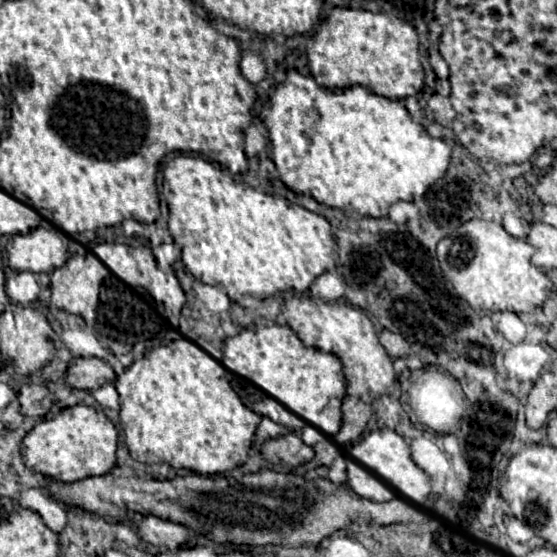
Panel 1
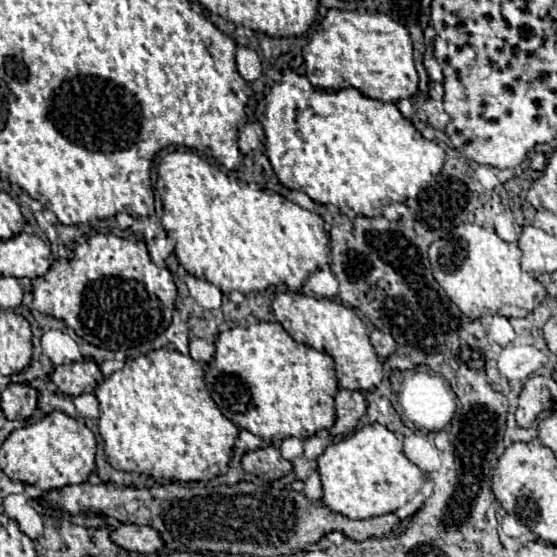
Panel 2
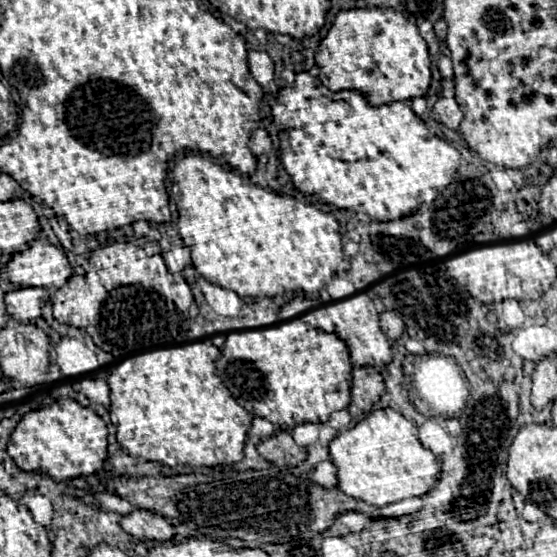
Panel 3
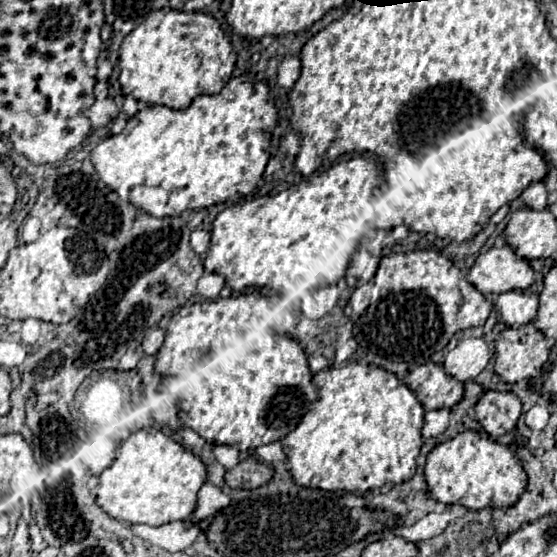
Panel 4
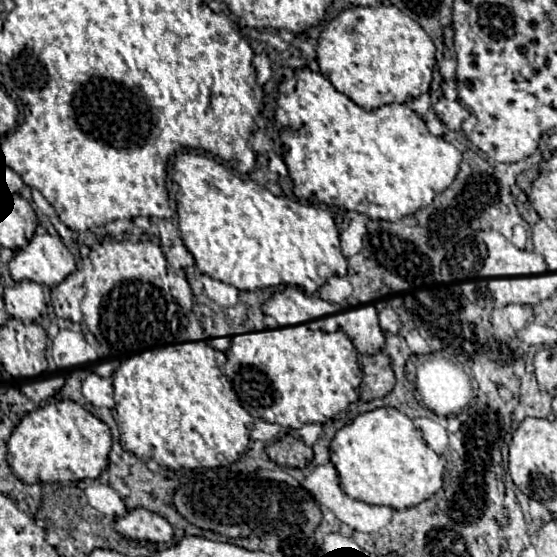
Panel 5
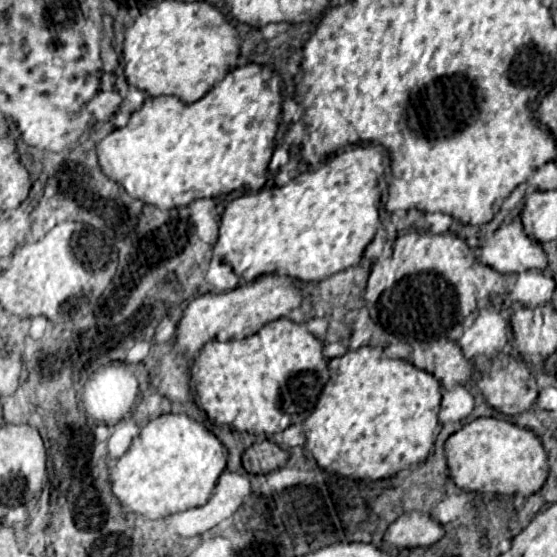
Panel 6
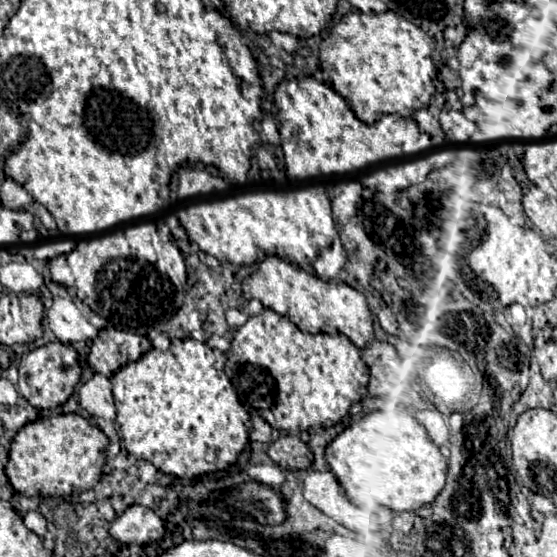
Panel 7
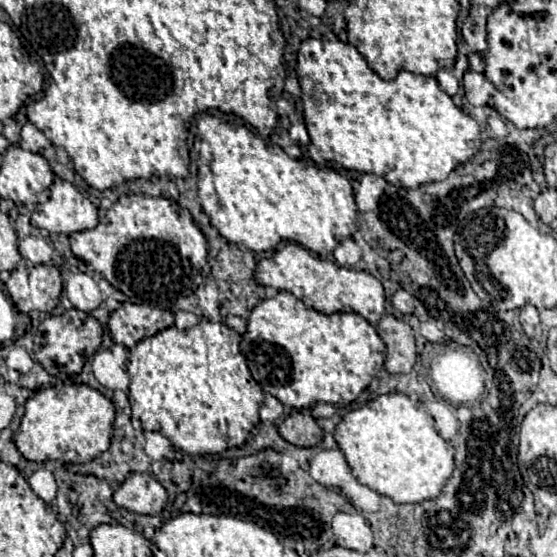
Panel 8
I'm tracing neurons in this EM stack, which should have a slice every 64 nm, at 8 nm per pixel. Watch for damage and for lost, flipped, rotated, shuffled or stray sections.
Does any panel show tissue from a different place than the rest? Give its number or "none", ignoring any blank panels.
none

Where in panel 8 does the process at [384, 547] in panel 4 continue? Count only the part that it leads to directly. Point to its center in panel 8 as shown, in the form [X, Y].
[141, 493]

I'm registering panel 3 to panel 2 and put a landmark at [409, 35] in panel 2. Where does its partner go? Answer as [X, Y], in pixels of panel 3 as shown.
[418, 33]

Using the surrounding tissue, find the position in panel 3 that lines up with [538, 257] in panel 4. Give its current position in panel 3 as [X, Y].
[4, 249]

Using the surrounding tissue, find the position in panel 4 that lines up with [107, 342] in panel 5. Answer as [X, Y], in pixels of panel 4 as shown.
[433, 346]

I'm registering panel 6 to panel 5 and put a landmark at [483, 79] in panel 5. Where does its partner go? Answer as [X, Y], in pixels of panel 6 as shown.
[74, 71]

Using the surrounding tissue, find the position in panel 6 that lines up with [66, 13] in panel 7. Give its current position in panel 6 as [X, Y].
[490, 2]

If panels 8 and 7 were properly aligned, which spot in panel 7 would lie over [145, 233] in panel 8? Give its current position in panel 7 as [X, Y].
[125, 252]

